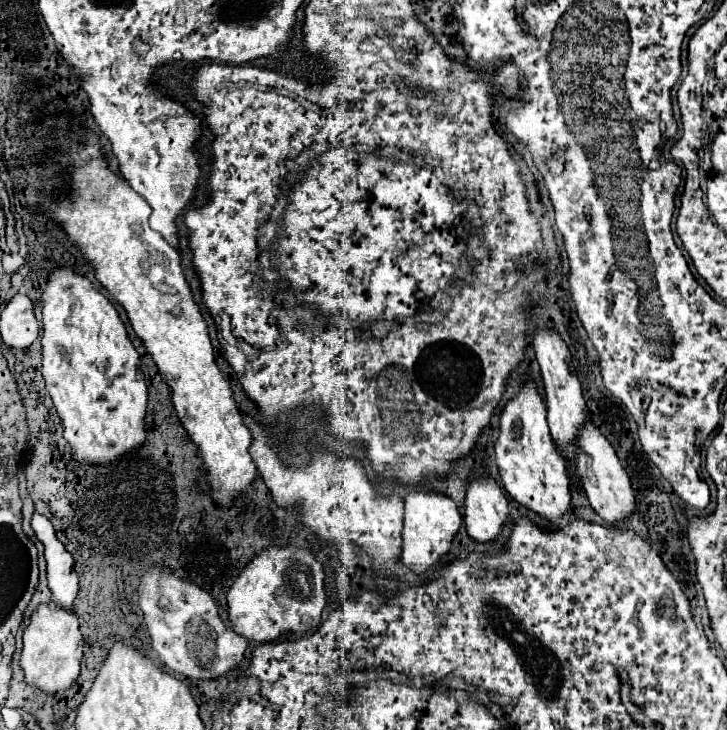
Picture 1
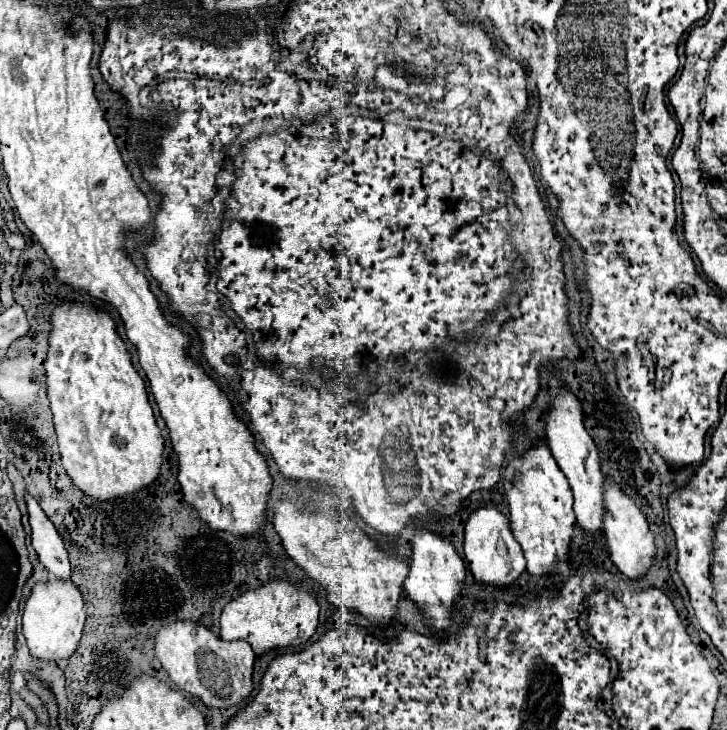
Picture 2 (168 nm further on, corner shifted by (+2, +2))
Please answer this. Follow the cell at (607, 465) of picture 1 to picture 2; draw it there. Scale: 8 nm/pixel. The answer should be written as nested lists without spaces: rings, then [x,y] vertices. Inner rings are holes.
[[[604,476],[602,494],[604,494],[602,526],[604,526],[604,536],[608,542],[612,562],[628,578],[640,578],[646,574],[646,570],[650,568],[652,558],[654,558],[654,536],[648,528],[648,522],[646,522],[644,514],[640,512],[640,508],[634,504],[634,500],[626,494],[624,486],[618,484],[614,478]]]

